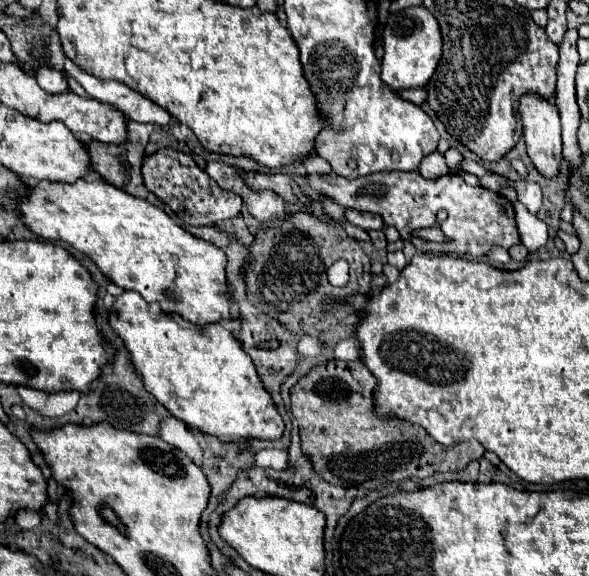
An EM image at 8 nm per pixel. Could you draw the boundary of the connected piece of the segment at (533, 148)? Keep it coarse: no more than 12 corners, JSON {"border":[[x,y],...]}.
{"border":[[535,92],[519,100],[527,154],[543,176],[561,162],[557,106]]}

